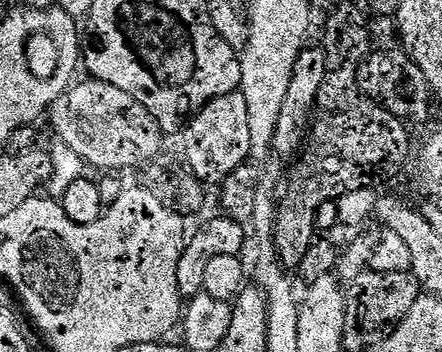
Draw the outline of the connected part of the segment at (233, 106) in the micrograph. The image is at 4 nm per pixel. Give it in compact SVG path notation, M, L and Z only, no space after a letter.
M241 90L230 92L227 96L221 96L216 100L209 100L206 105L201 108L198 113L189 121L186 132L186 160L189 171L197 176L203 182L209 180L217 180L222 182L226 177L243 164L251 159L250 152L255 151L254 143L252 142L252 125L248 123L248 102L244 98Z

